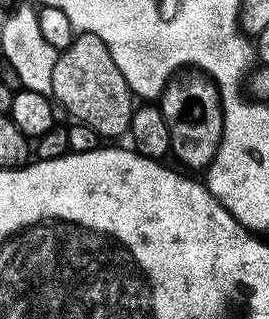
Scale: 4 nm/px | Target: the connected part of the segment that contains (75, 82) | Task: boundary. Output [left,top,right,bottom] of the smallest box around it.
[51,33,135,138]

